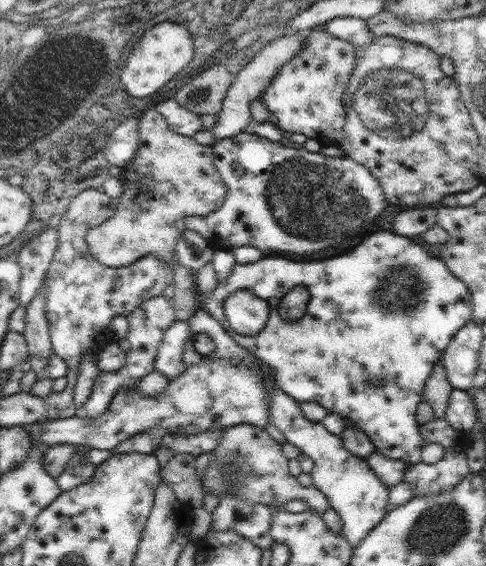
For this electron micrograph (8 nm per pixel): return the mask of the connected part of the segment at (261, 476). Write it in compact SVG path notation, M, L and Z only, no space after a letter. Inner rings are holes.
M237 424L223 429L223 436L212 451L215 455L202 478L203 497L208 492L223 494L228 490L251 504L285 504L295 498L305 501L313 511L322 514L329 510L327 497L315 485L304 487L297 477L289 473L289 459L283 454L282 445L267 433L265 428Z

